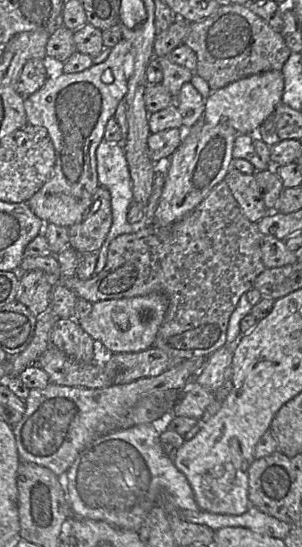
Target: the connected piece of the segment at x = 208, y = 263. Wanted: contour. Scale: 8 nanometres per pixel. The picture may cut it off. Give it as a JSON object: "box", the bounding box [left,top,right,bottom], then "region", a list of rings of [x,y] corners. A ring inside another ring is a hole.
{"box":[19,180,266,362],"region":[[[222,180],[197,207],[180,220],[167,226],[151,223],[136,233],[117,236],[109,245],[104,269],[90,279],[82,280],[76,275],[63,278],[56,255],[24,257],[19,271],[28,273],[41,270],[54,279],[54,284],[62,283],[78,298],[91,303],[152,293],[164,294],[168,299],[168,308],[153,347],[163,350],[174,362],[196,357],[208,358],[227,344],[226,332],[230,315],[241,295],[253,288],[256,277],[266,269],[262,262],[261,236],[263,235],[258,231],[256,223],[244,216],[228,184]]]}

